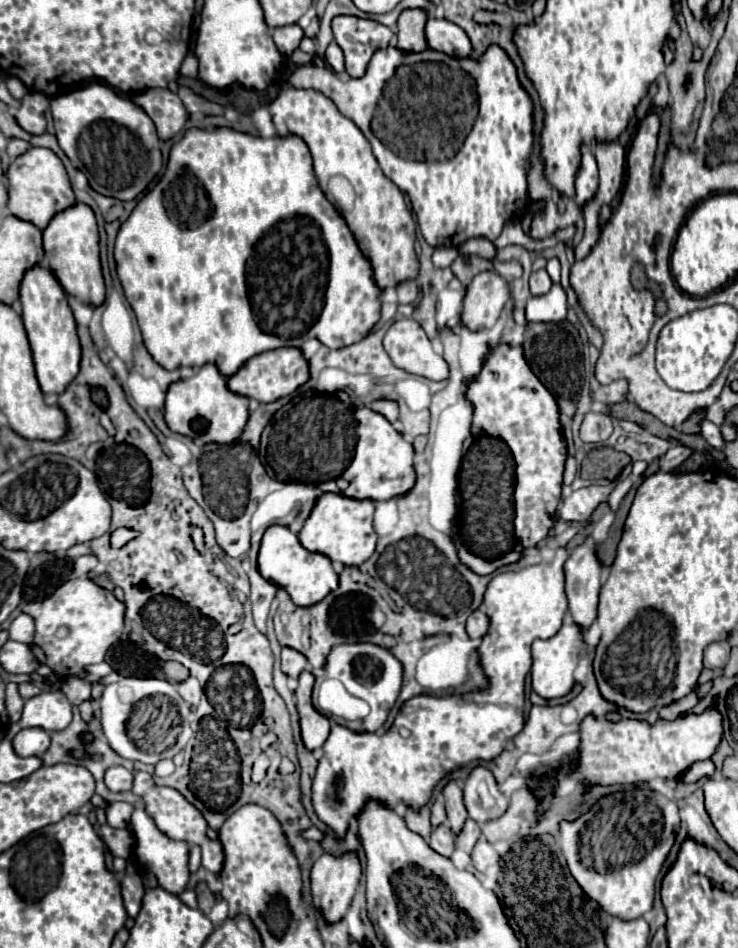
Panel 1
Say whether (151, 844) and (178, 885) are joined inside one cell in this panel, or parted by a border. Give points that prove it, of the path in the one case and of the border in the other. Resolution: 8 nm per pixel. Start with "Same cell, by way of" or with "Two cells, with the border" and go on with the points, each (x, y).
Same cell, by way of (163, 879)

